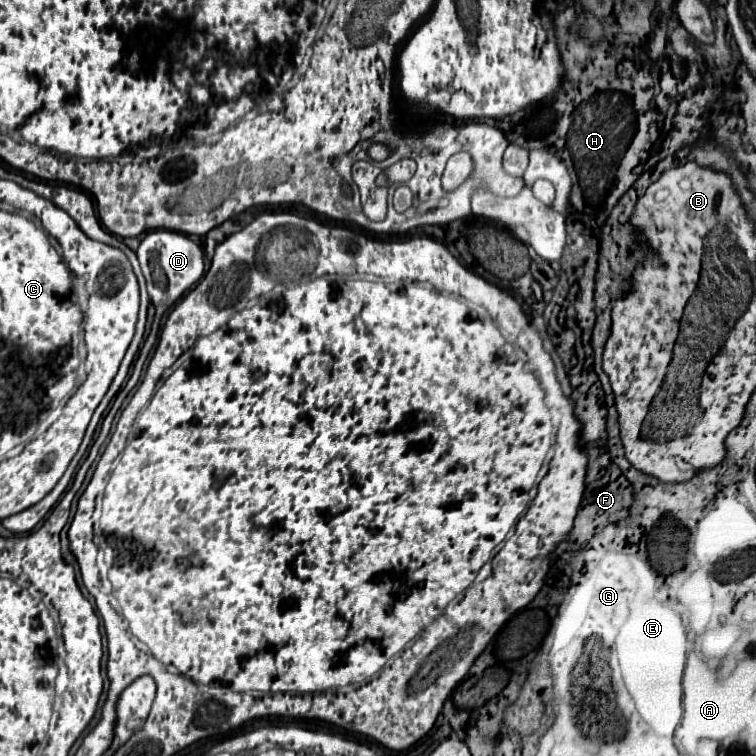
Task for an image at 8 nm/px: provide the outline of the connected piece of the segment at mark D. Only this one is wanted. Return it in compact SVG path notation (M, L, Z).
M151 231L141 241L141 245L137 249L137 257L139 257L139 263L141 263L141 271L147 279L149 297L155 305L155 316L151 331L139 351L139 357L148 358L151 350L158 342L163 315L177 303L177 299L189 287L193 287L201 279L201 275L203 275L203 253L183 233L177 233L177 231Z

